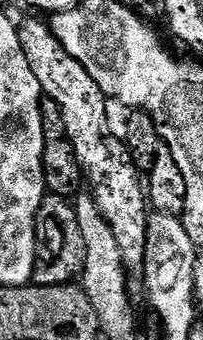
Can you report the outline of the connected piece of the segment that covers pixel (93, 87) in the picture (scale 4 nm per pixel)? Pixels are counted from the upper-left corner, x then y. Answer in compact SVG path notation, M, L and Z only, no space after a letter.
M32 17L36 18L30 18L18 26L20 48L24 56L28 56L28 68L32 68L43 95L56 100L64 116L64 128L68 128L83 179L88 183L89 193L93 194L100 212L104 212L104 220L108 220L112 233L116 235L116 244L120 244L127 271L141 271L146 261L148 198L144 193L140 171L134 166L125 141L112 136L108 128L108 99L104 92L100 92L100 84L88 76L80 60L68 56L60 40L56 40L49 21L41 22L41 17Z

